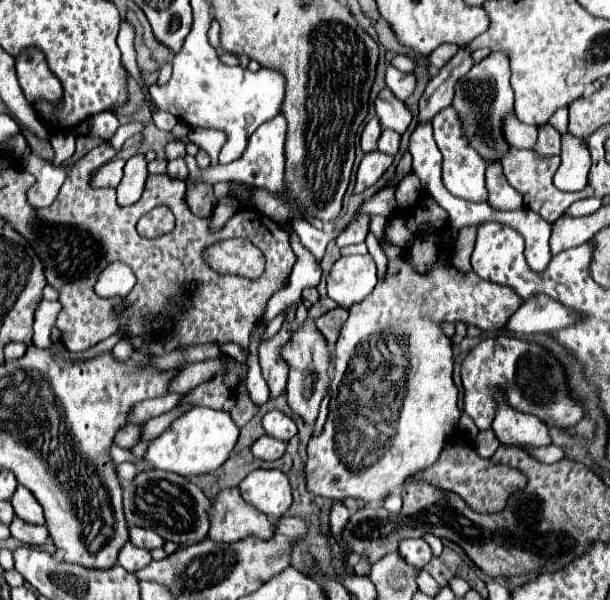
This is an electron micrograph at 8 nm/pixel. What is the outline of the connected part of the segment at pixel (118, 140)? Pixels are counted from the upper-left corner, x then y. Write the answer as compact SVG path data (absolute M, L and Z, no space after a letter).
M131 121L127 124L120 125L119 130L115 132L115 136L111 138L111 140L107 140L107 144L111 146L111 148L115 148L115 150L121 150L121 146L123 146L124 142L140 133L144 128L144 124L140 121Z

